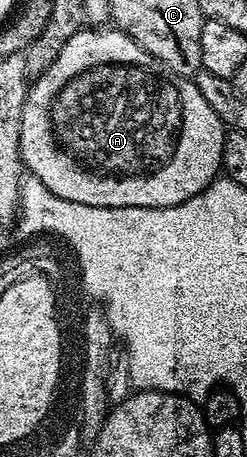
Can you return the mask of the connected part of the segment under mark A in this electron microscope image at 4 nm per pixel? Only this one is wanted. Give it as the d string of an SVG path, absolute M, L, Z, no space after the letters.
M82 29L74 37L70 37L70 41L66 41L66 45L62 45L62 53L58 53L58 57L54 57L54 65L50 65L50 69L46 69L41 75L35 76L34 82L28 88L28 95L24 99L24 108L22 109L22 125L20 126L20 157L24 161L25 168L31 174L38 177L38 181L42 181L42 185L46 185L46 189L50 189L50 193L54 193L58 197L62 197L66 201L74 201L78 205L94 205L95 207L173 207L182 201L186 201L190 197L194 197L202 189L206 189L213 179L217 178L218 172L221 170L220 162L222 161L222 149L224 148L224 136L226 128L224 122L218 117L218 113L214 113L214 109L210 109L210 105L206 105L202 93L198 93L195 82L191 78L176 75L168 70L167 67L160 66L160 62L150 53L146 53L141 47L134 42L131 37L124 35L115 29Z

